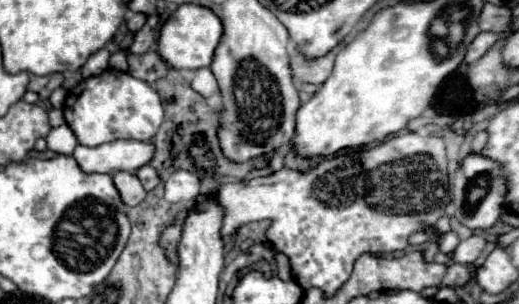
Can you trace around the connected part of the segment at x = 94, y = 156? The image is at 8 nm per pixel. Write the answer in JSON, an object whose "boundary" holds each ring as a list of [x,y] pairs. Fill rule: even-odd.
{"boundary":[[[117,139],[101,143],[97,147],[77,145],[73,157],[79,161],[79,167],[85,173],[107,173],[115,175],[119,169],[137,171],[147,165],[155,155],[153,141],[133,141]]]}

